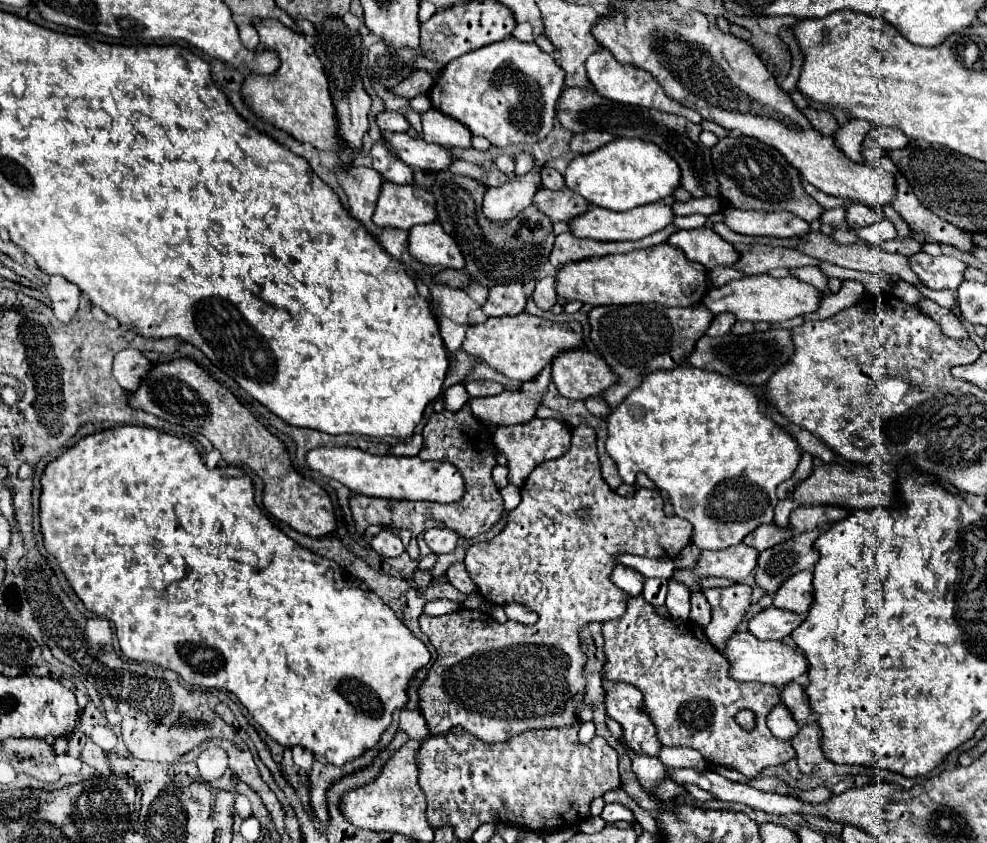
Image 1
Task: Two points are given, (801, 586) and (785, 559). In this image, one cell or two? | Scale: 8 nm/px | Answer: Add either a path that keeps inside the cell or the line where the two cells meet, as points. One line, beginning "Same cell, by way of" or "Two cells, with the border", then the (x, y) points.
Two cells, with the border (772, 595), (783, 584), (783, 581), (786, 581), (789, 577), (806, 570), (812, 570)

